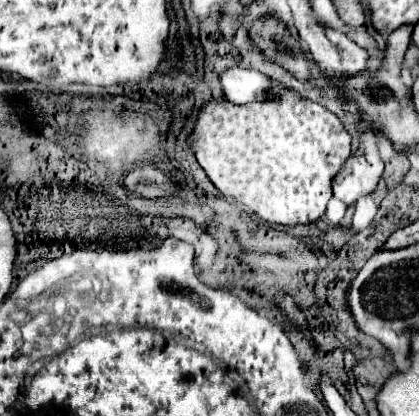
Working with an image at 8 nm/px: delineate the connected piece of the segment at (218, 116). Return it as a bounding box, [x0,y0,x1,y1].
[186,88,350,224]

